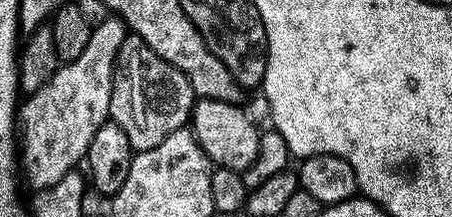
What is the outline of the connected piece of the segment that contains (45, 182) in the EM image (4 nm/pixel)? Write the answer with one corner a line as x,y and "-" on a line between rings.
114,16
93,26
85,52
77,60
62,63
57,73
22,103
21,174
26,185
28,182
35,190
49,188
86,159
89,140
109,121
115,57
128,33
123,19

